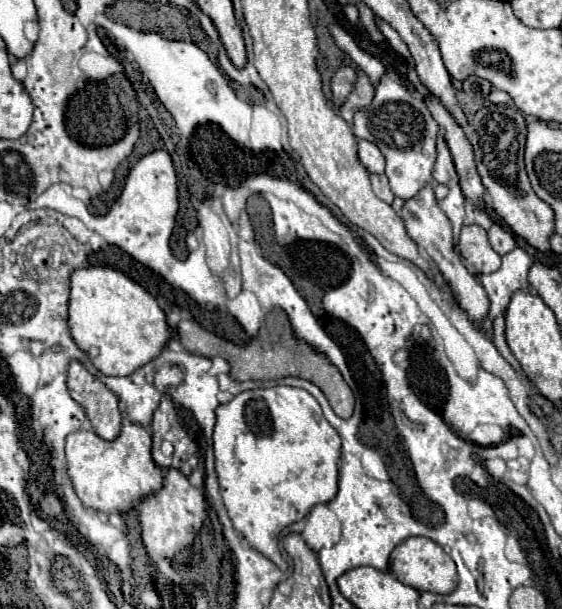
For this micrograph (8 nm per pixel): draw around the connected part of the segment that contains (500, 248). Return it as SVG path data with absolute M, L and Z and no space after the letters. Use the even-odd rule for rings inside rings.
M493 223L491 229L489 229L489 243L491 247L499 253L499 255L505 255L509 253L513 247L515 247L515 239L509 231L505 231L501 225Z

